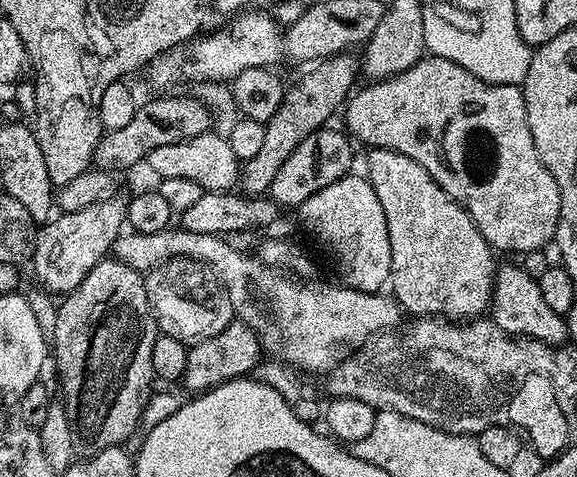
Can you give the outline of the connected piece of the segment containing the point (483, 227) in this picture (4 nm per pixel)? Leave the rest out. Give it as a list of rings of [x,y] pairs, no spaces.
[[[427,54],[416,64],[409,66],[409,70],[396,76],[390,76],[387,80],[368,83],[366,86],[368,88],[361,89],[362,87],[360,87],[345,105],[348,128],[346,131],[356,141],[359,139],[361,143],[367,144],[368,149],[388,148],[397,154],[405,154],[405,158],[413,158],[413,162],[422,166],[435,179],[437,186],[441,186],[441,190],[445,190],[445,194],[452,196],[455,202],[471,215],[477,230],[481,230],[481,234],[487,239],[492,249],[498,250],[500,253],[503,251],[522,254],[546,249],[548,247],[546,244],[550,245],[554,241],[557,222],[561,214],[561,194],[557,182],[553,182],[553,174],[549,174],[545,162],[541,162],[541,154],[537,154],[537,146],[533,146],[533,134],[529,130],[529,118],[525,114],[525,98],[520,85],[490,84],[473,74],[469,74],[469,70],[461,70],[461,66],[457,66],[457,62],[449,62],[449,58]]]

